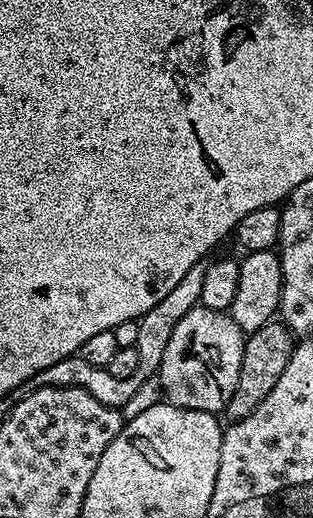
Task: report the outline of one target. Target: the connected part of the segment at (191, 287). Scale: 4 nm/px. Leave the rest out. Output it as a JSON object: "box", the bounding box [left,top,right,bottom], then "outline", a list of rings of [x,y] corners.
{"box":[19,264,204,410],"outline":[[[203,264],[190,267],[190,271],[186,271],[186,275],[178,282],[178,287],[174,287],[174,291],[169,291],[159,303],[154,303],[154,307],[150,307],[150,311],[146,311],[143,317],[139,318],[138,371],[134,371],[134,375],[130,375],[130,379],[116,381],[114,375],[96,370],[93,365],[86,363],[86,359],[77,355],[62,359],[62,363],[54,363],[54,367],[46,367],[46,371],[38,371],[38,375],[26,379],[26,383],[20,385],[19,392],[21,394],[33,393],[35,389],[42,387],[79,387],[79,389],[90,391],[90,395],[94,395],[94,399],[115,409],[123,410],[127,401],[137,393],[138,387],[142,387],[142,383],[146,383],[146,379],[159,374],[162,355],[166,355],[166,343],[170,343],[170,335],[174,335],[174,327],[180,322],[182,315],[186,315],[200,304],[204,271]]]}

